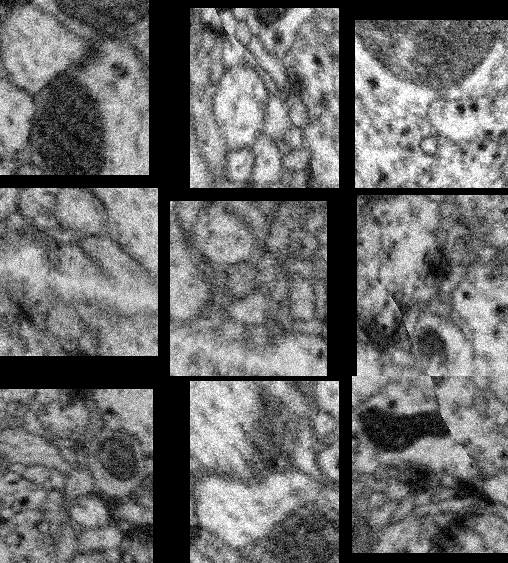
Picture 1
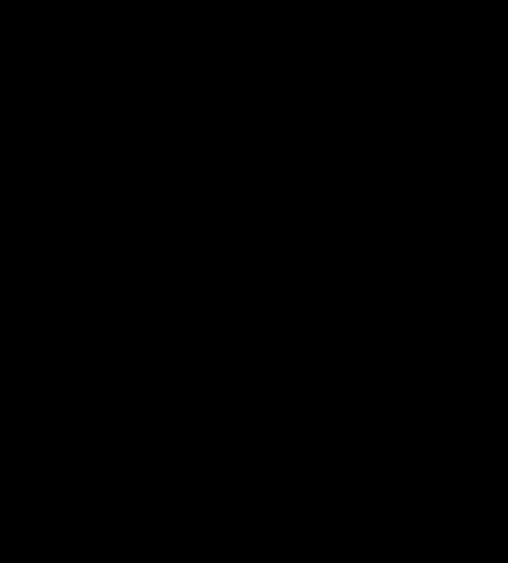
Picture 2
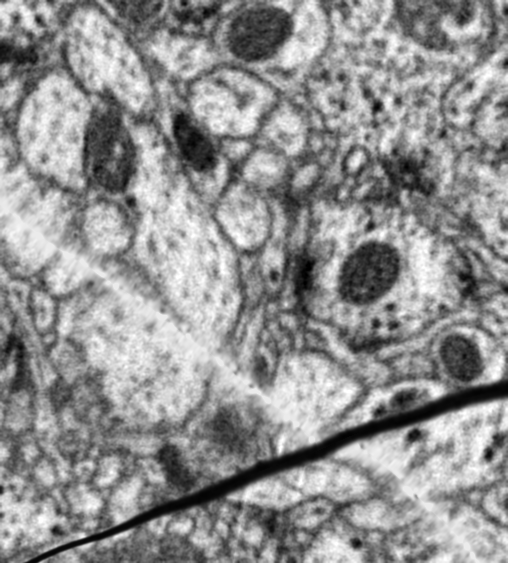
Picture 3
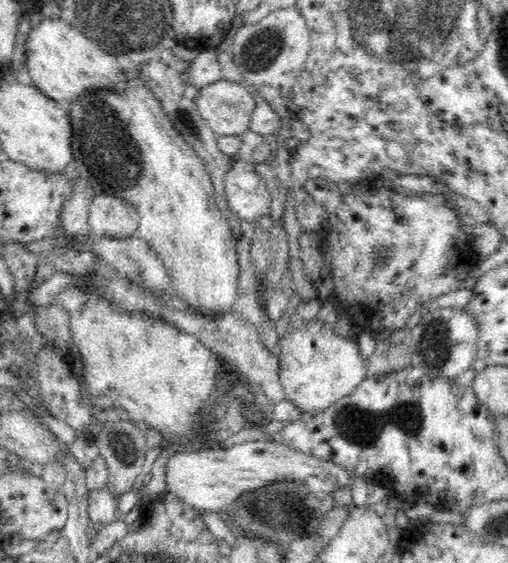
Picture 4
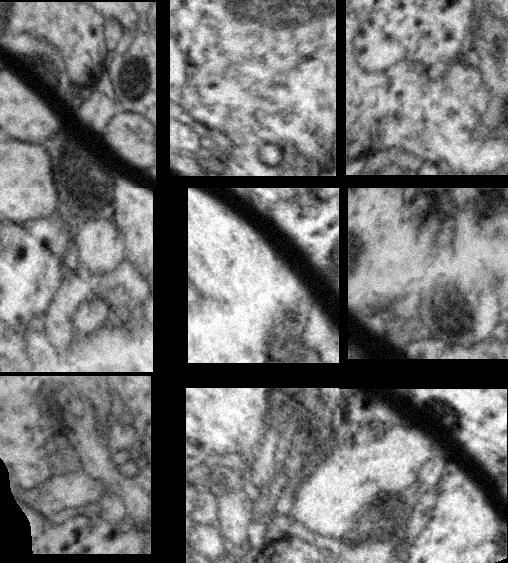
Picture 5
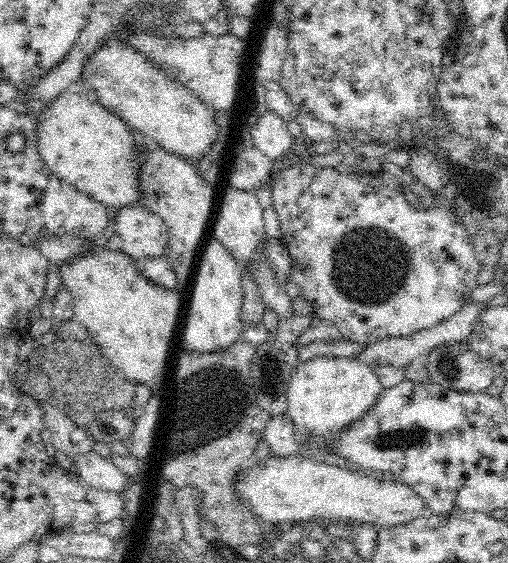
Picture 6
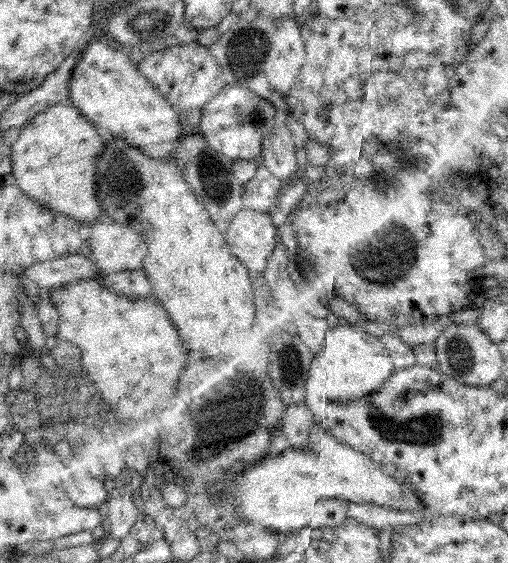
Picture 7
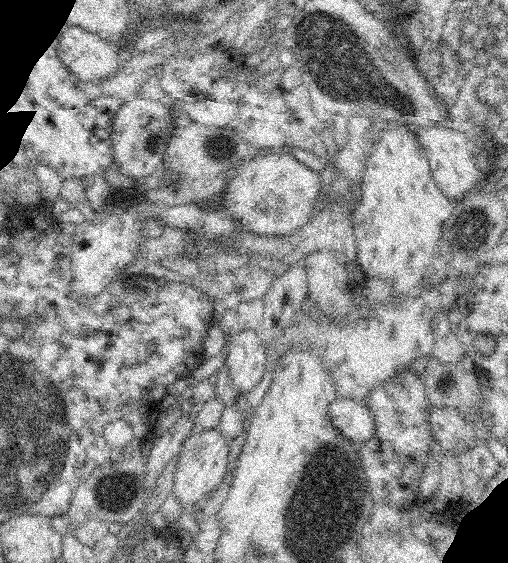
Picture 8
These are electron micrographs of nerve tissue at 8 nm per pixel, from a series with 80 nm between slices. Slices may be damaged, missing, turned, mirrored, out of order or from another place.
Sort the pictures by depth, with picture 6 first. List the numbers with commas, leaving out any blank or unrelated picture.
6, 7, 3, 5, 4, 1, 8

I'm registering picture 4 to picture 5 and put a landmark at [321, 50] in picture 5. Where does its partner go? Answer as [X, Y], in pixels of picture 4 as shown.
[406, 83]

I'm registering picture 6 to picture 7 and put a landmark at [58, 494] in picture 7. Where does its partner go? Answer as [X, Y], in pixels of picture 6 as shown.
[77, 484]

